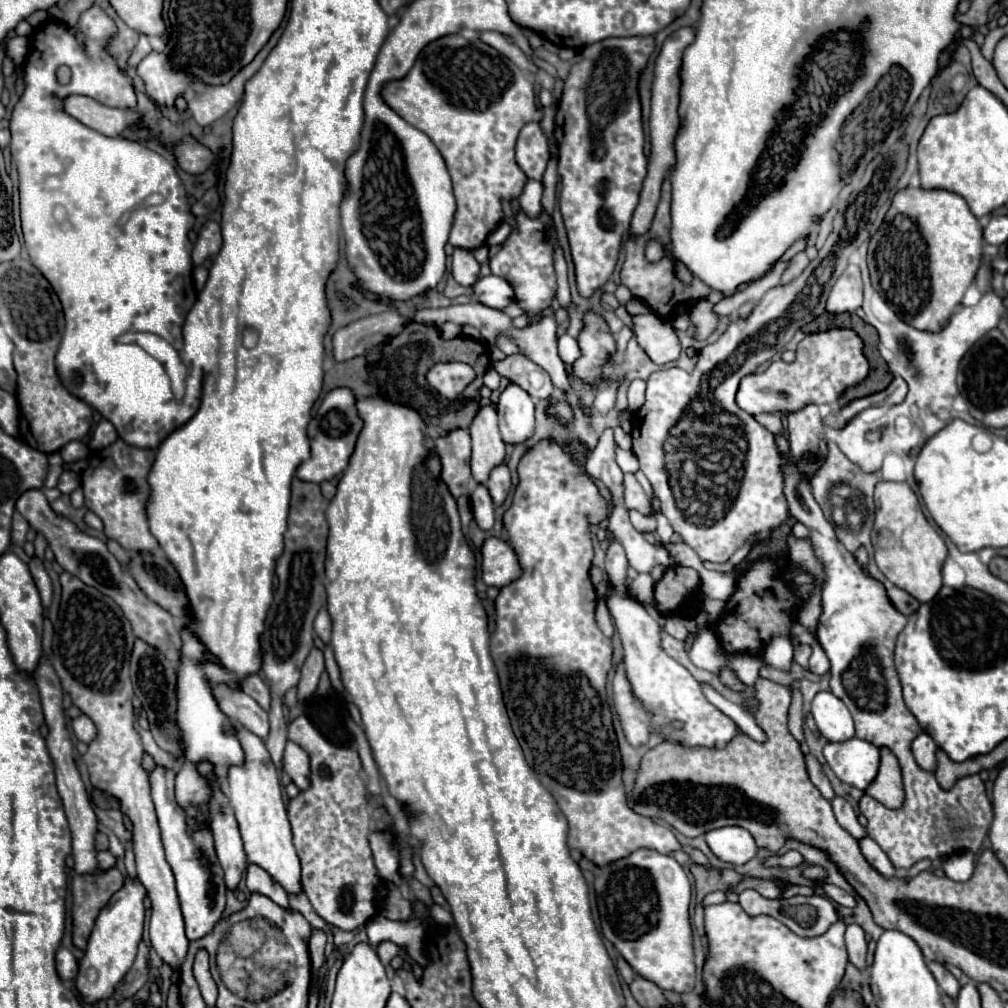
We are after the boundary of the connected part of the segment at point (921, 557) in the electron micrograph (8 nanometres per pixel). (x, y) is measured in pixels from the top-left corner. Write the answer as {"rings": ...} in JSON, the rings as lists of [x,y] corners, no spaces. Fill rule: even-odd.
{"rings":[[[881,482],[875,488],[875,506],[877,506],[877,514],[875,514],[875,526],[871,532],[871,542],[875,548],[875,562],[877,562],[879,570],[885,574],[885,578],[889,582],[899,586],[907,594],[911,594],[915,600],[919,600],[923,604],[933,600],[933,596],[943,586],[941,568],[947,560],[947,546],[945,546],[943,538],[935,532],[935,528],[927,522],[915,492],[905,482]]]}

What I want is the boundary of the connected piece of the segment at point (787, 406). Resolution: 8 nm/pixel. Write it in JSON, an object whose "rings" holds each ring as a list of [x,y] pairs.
{"rings":[[[831,328],[825,332],[807,334],[795,352],[791,364],[783,360],[771,362],[761,374],[745,376],[739,384],[737,404],[749,414],[781,414],[789,416],[809,404],[833,404],[851,386],[861,384],[869,374],[869,362],[863,354],[863,340],[849,328]]]}

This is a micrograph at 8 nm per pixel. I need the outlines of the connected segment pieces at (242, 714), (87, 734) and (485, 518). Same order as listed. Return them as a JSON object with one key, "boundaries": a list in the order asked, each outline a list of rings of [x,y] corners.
{"boundaries":[[[[225,686],[215,688],[215,698],[219,702],[219,708],[239,726],[253,732],[259,738],[267,738],[269,734],[269,714],[245,692],[231,690]]],[[[81,714],[71,722],[72,731],[76,738],[81,742],[91,742],[95,736],[97,736],[97,730],[95,730],[95,724],[91,722],[91,718],[85,714]]],[[[477,484],[471,492],[471,506],[473,516],[481,530],[489,530],[493,526],[493,500],[489,496],[489,490],[485,484]]]]}

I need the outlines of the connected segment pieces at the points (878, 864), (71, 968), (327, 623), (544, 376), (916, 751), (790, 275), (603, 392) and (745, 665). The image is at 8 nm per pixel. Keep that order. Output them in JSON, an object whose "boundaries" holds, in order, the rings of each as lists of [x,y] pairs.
{"boundaries":[[[[865,838],[865,840],[859,840],[859,846],[861,846],[861,852],[865,856],[865,860],[885,878],[893,878],[895,876],[895,866],[891,864],[891,860],[887,858],[887,854],[879,848],[879,844],[871,838]]],[[[59,948],[57,950],[55,962],[57,962],[57,974],[61,976],[63,982],[69,982],[69,980],[75,978],[75,974],[77,974],[77,960],[67,948]]],[[[327,608],[319,610],[319,616],[315,618],[315,632],[325,644],[329,644],[329,640],[331,640],[331,618],[327,614]]],[[[511,354],[503,360],[491,360],[491,368],[495,368],[507,380],[517,382],[531,394],[531,398],[549,396],[549,374],[523,354]]],[[[919,732],[919,736],[913,740],[913,756],[917,760],[917,764],[923,768],[923,770],[929,770],[933,772],[935,768],[935,750],[937,750],[937,744],[933,742],[933,738],[925,732]]],[[[799,252],[799,256],[795,256],[795,258],[793,258],[791,268],[789,268],[789,270],[783,274],[781,282],[783,282],[783,284],[791,282],[791,280],[793,280],[793,278],[795,278],[799,272],[803,272],[803,270],[805,270],[805,266],[807,266],[807,264],[809,264],[809,260],[805,260],[805,258],[803,258],[803,252]]],[[[605,380],[605,386],[595,394],[595,408],[599,412],[609,412],[615,406],[615,392],[617,392],[617,382]]],[[[741,656],[741,660],[733,660],[733,670],[737,676],[741,676],[741,682],[745,686],[755,686],[755,682],[761,678],[759,672],[763,668],[763,660],[751,658],[751,656]]]]}

